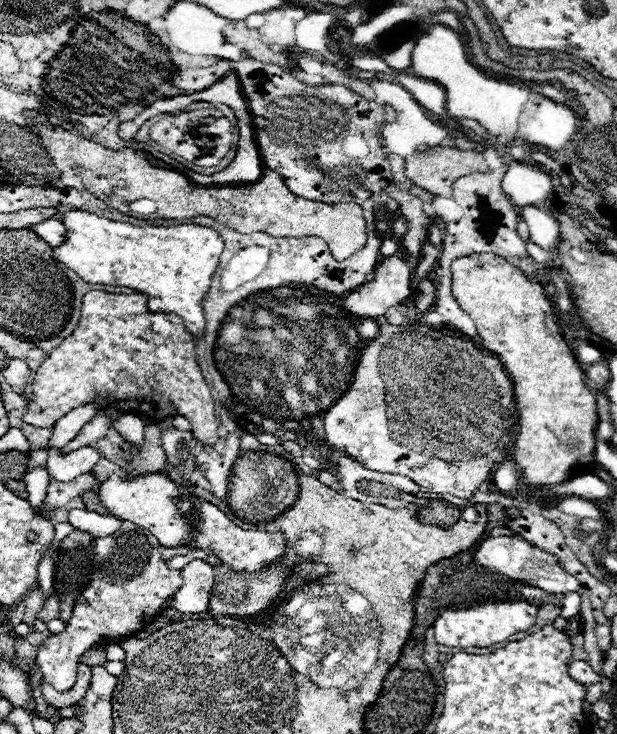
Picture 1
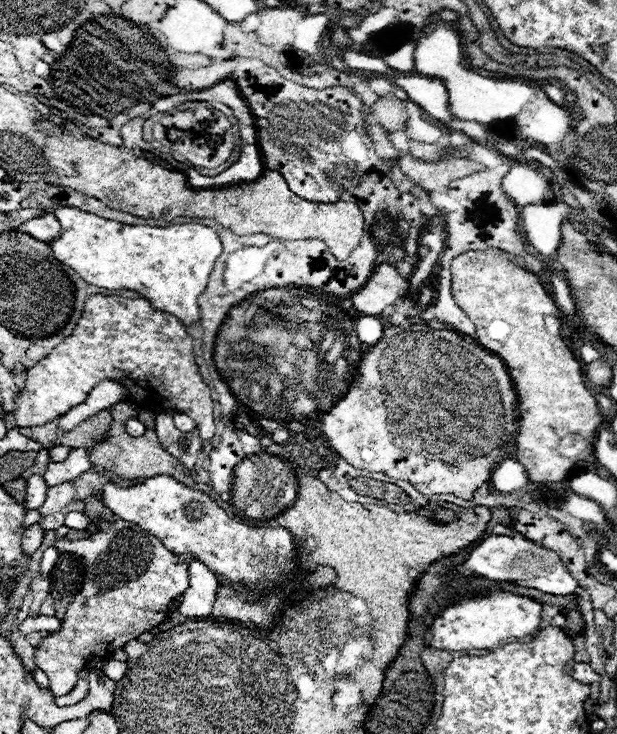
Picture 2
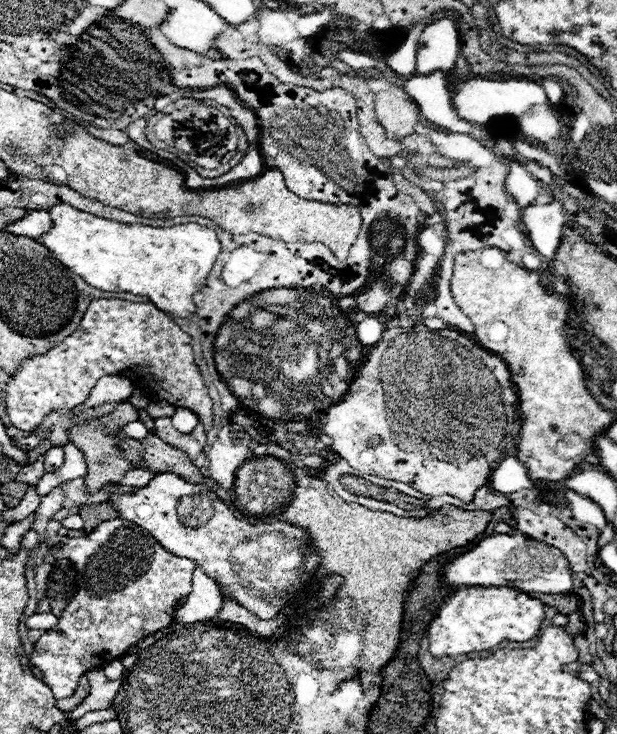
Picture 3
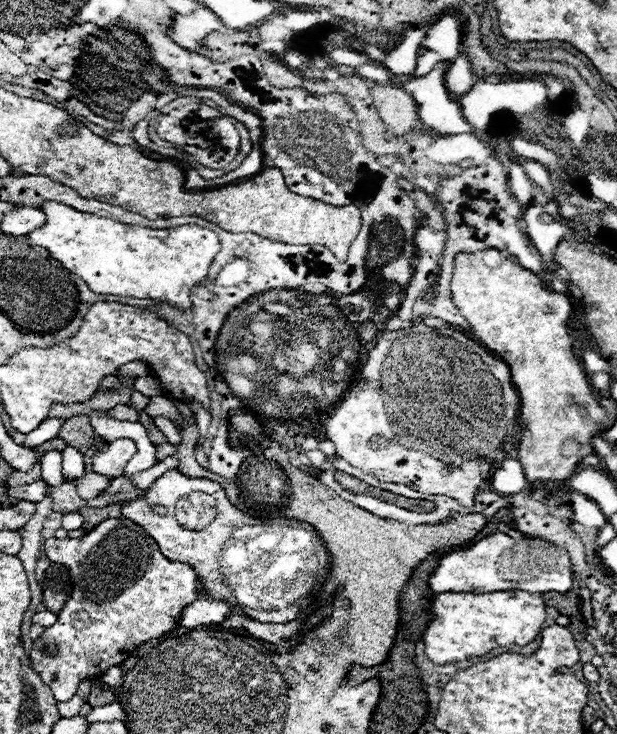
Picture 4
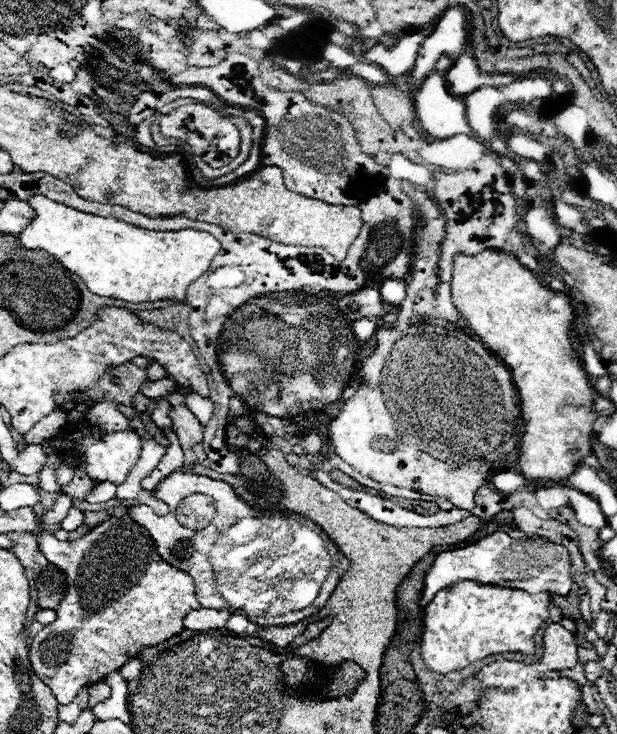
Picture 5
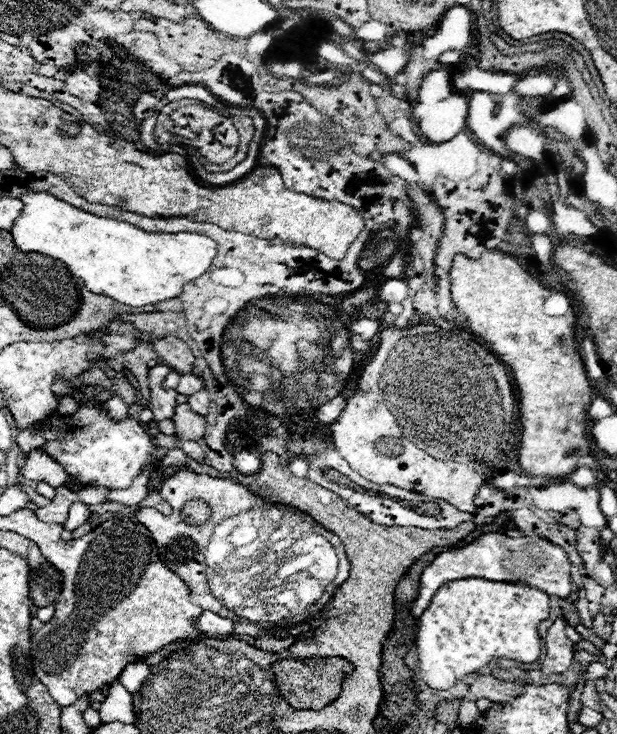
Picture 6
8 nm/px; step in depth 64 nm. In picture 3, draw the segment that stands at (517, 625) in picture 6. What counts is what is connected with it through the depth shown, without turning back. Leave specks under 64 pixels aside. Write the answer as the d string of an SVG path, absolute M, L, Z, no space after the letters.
M462 588L450 594L436 616L436 620L428 626L428 650L432 656L460 656L460 654L470 654L470 652L482 652L482 650L492 650L500 642L524 642L532 640L538 630L540 622L544 620L544 602L530 596L522 590L514 588Z

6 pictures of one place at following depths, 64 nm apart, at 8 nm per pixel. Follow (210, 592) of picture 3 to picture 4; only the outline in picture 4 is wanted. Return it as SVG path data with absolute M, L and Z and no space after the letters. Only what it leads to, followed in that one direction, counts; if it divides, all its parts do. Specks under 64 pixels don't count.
M196 580L196 590L198 590L198 600L190 606L184 608L182 616L180 616L180 626L186 626L190 630L198 628L198 626L210 626L210 624L222 624L226 620L226 616L230 614L230 606L224 602L208 602L206 598L202 598L200 594L200 580Z

